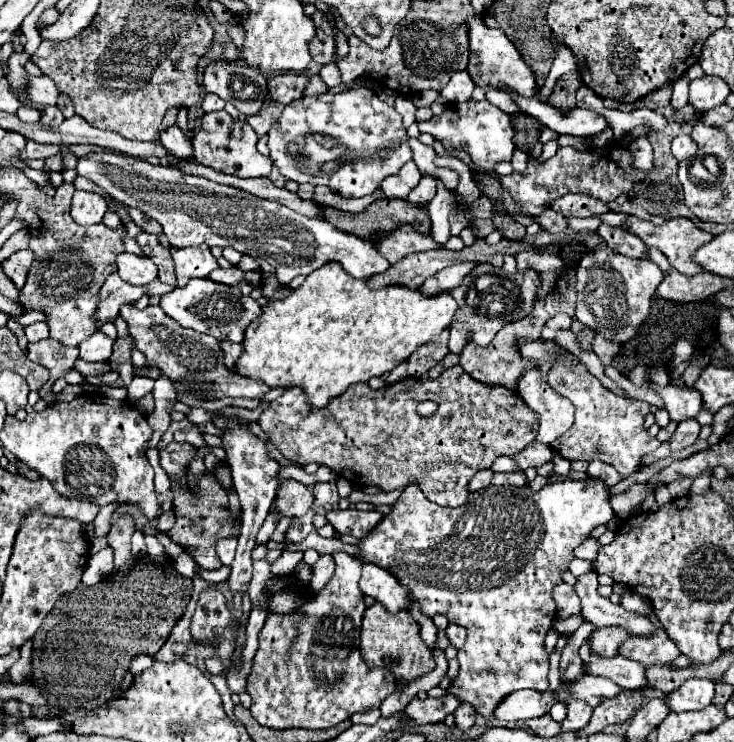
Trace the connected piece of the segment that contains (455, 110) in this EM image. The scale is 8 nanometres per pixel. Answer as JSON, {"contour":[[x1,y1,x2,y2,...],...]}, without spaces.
{"contour":[[466,100,466,102,450,104,444,110,444,114,434,116,428,122,420,122,418,128,438,138,446,148,462,148,470,152,472,162,484,172,492,172,496,162,502,162,502,160,510,162,514,152,514,142,512,142,514,130,510,124,510,116,500,108,492,106,488,100,482,100,482,102]]}

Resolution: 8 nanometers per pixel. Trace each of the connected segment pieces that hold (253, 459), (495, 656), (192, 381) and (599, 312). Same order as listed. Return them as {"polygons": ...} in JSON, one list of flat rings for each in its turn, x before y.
{"polygons":[[[240,424,230,426,230,430,222,436,222,446,228,454,226,462,232,470,234,488,236,488,236,494,238,494,240,506,242,506,242,528,240,528,240,536,238,536,238,550,236,550,236,558,232,562,232,574,230,574,228,582,230,582,232,592,238,592,238,590,246,592,250,574,252,574,252,556,250,554,256,546,256,534,262,528,266,514,272,506,272,500,276,496,276,474,278,474,280,464,268,456,264,442,260,438,256,438,252,432,248,432,246,426,240,426]],[[590,478,590,484,574,480,546,484,538,492,532,492,528,486,490,486,482,492,472,492,462,508,442,508,426,500,418,486,408,486,380,524,360,538,356,558,392,572,406,586,410,602,416,602,424,616,444,614,450,622,468,630,466,644,458,652,460,674,448,690,462,702,470,702,478,714,492,720,492,710,510,692,520,688,544,692,548,688,550,662,544,638,556,616,552,590,562,582,562,572,574,560,574,548,596,526,608,524,614,518,608,500,608,488,594,478]],[[126,304,120,308,120,316,130,324,130,332,136,338,136,346,146,354,150,362,154,362,162,374,166,374,174,382,186,380,186,384,174,386,178,394,192,394,200,400,216,400,216,398,256,398,262,400,270,388,262,382,252,382,244,376,238,376,234,370,224,366,224,352,220,342,210,334,200,334,196,330,186,330,178,322,170,320,160,306,148,306,138,310,134,304]],[[602,242,602,248,586,252,576,268,576,276,576,318,618,344,628,342,642,326,650,312,652,294,664,278,654,262,612,252,612,248,606,248,606,242]]]}

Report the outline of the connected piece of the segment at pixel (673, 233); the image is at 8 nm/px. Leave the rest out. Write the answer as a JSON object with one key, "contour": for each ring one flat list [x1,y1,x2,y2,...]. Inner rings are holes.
{"contour":[[628,216,628,220,626,220,624,226,626,226,630,232,634,232,636,236,640,236,640,238,644,240,644,244,658,248,658,250,668,258,670,266,676,268,678,272,686,274,686,276,702,272,702,268,698,268,698,264,694,264,694,252,696,252,702,244,706,244,706,242,710,242,710,240,714,238,710,232,698,228,698,226,694,224,694,220,682,218,682,216,680,216,680,218,666,220,666,222,662,222,662,224,652,224,652,222,646,222,646,220,638,220,638,218,634,218,634,216]]}

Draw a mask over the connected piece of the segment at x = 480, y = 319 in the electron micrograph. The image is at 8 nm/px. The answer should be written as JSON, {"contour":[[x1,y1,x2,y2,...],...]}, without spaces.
{"contour":[[480,264,464,278,464,282,458,288,450,290,450,294,460,306,450,324,450,352,454,354,460,354,464,344,468,342,488,346,500,328,512,324,514,320,530,316,530,312,534,310,534,300,538,298,540,288,538,272,524,270,516,274,494,274,490,270,498,268,494,268,492,264]]}

